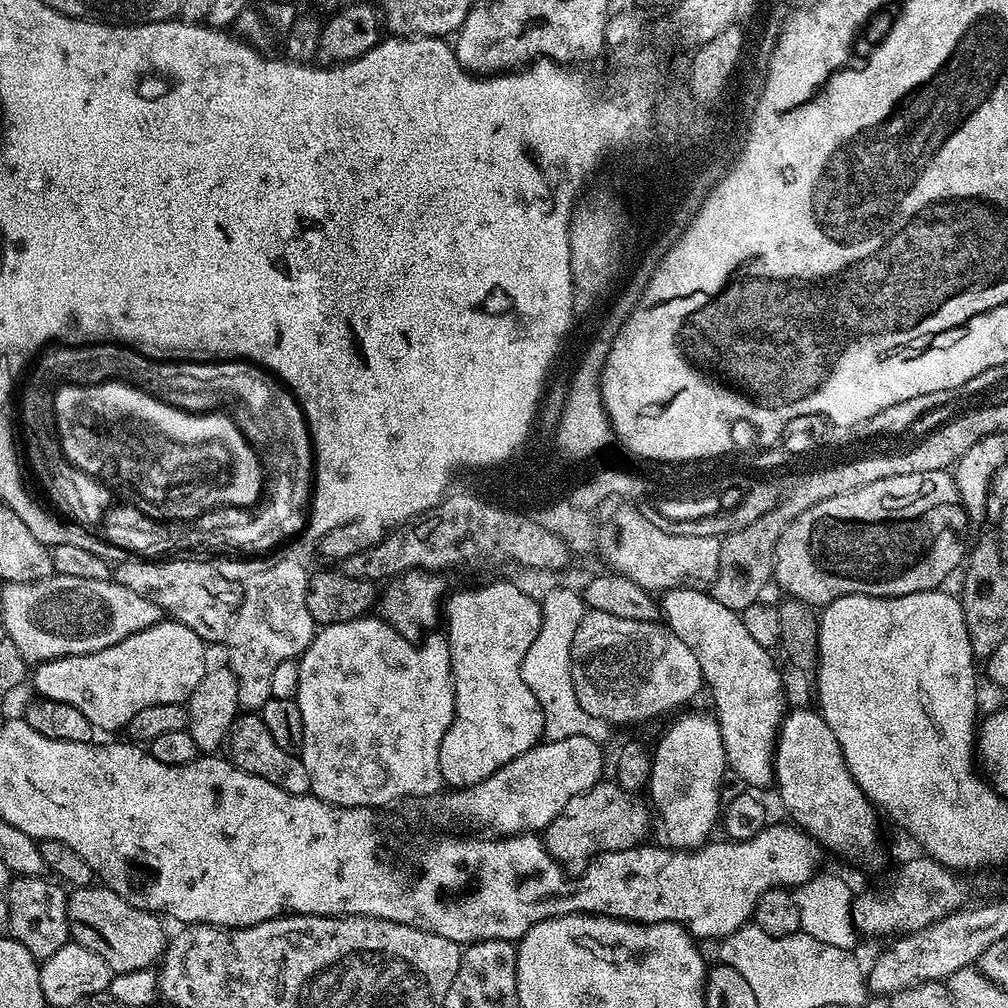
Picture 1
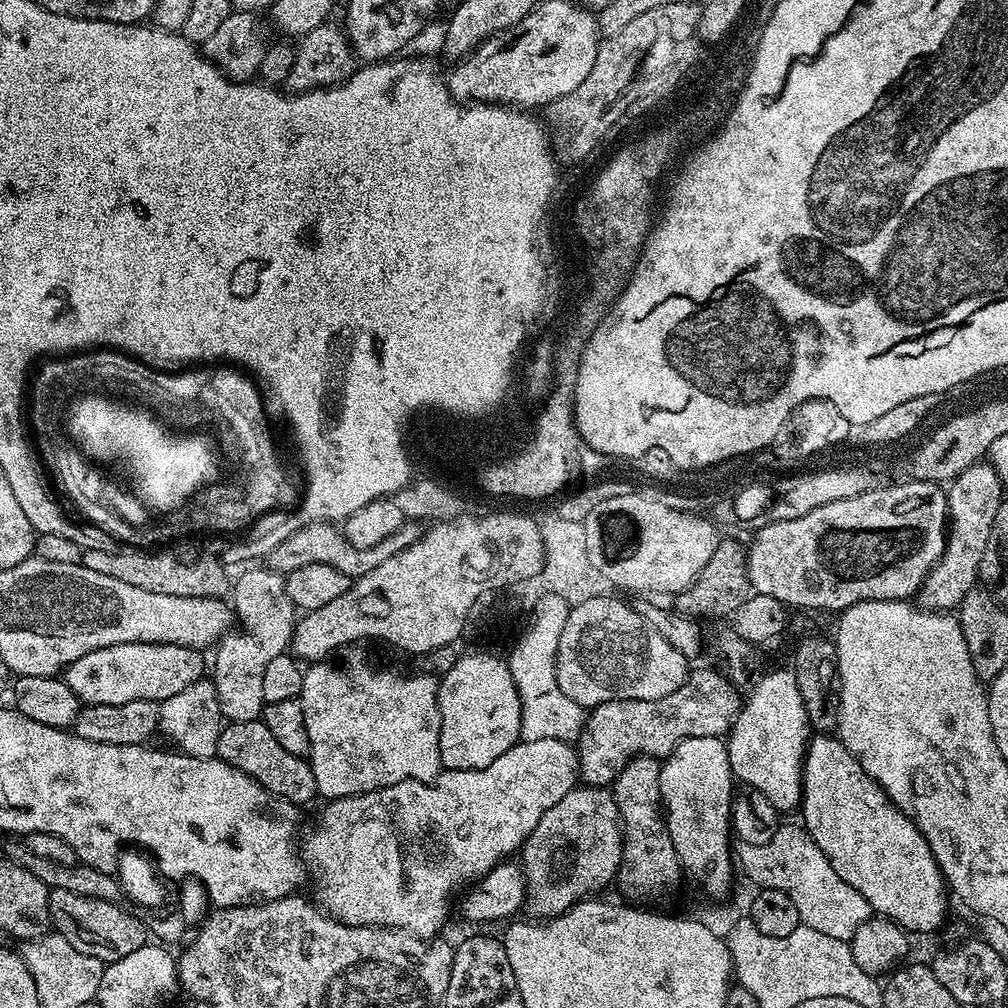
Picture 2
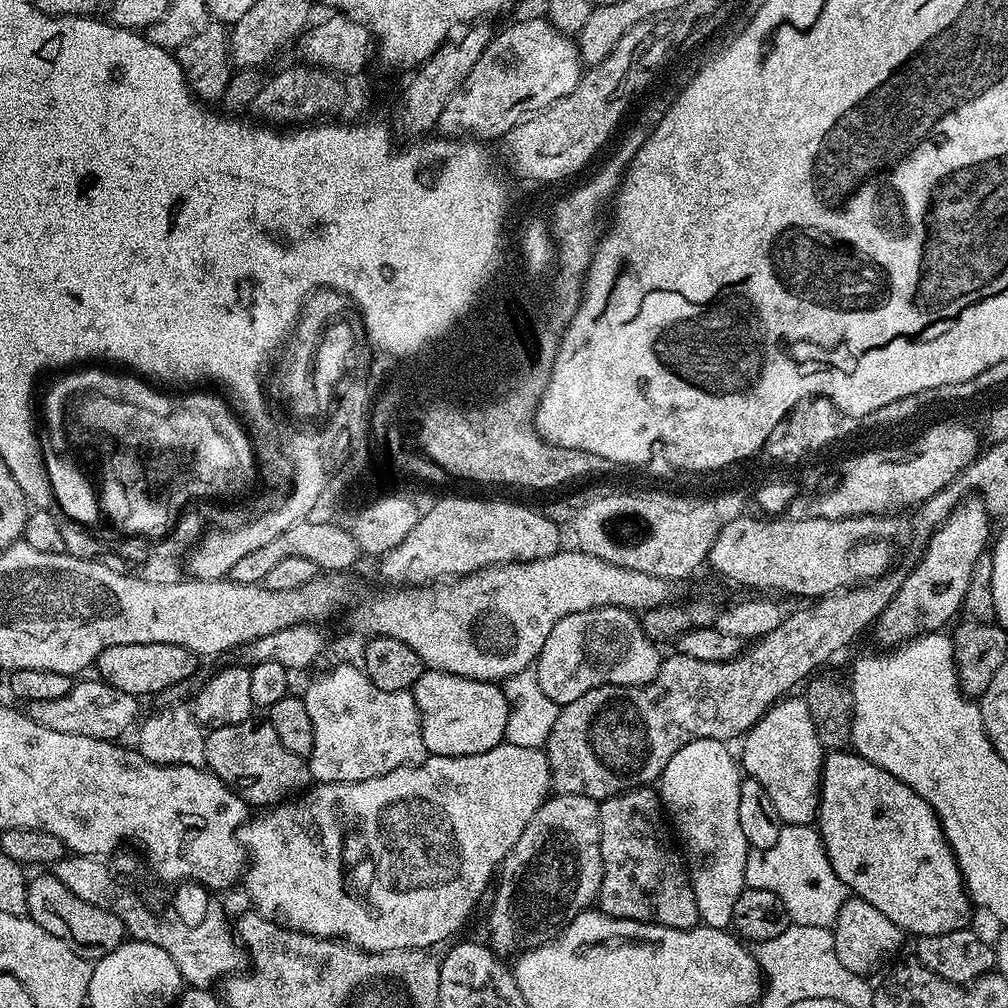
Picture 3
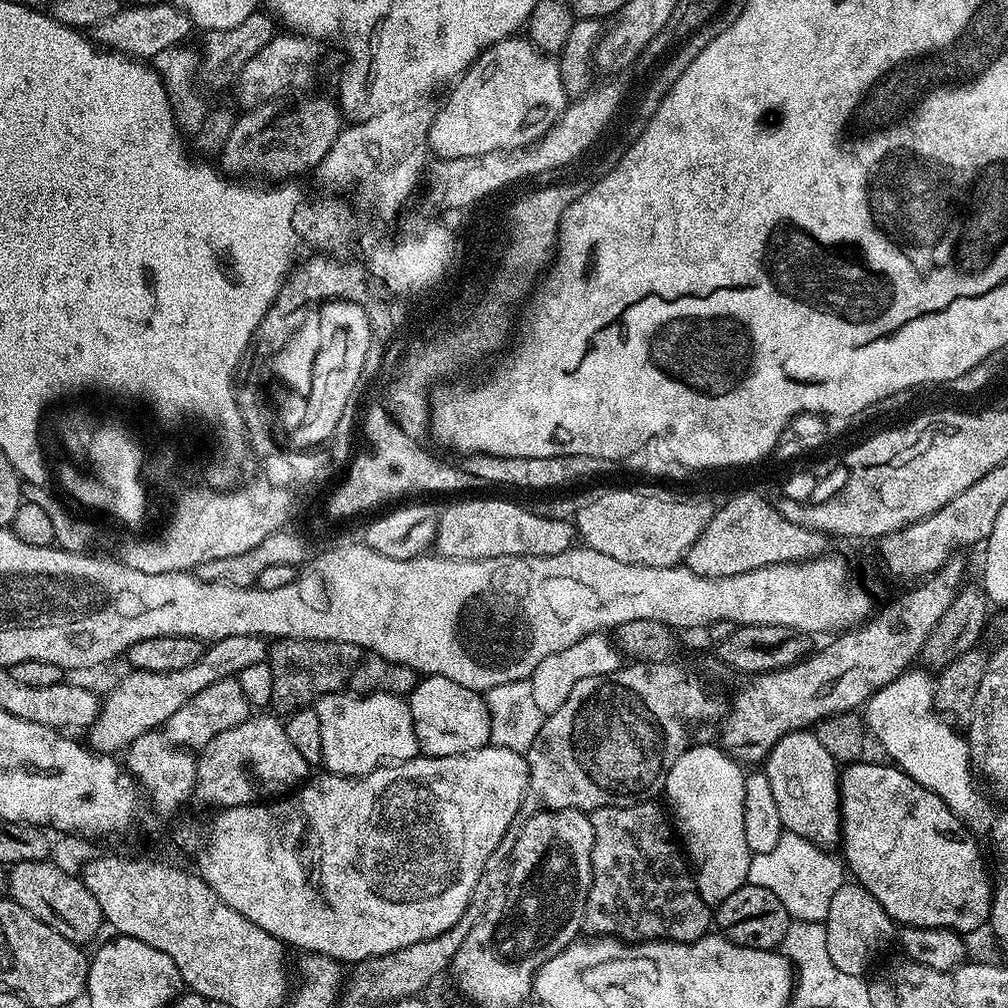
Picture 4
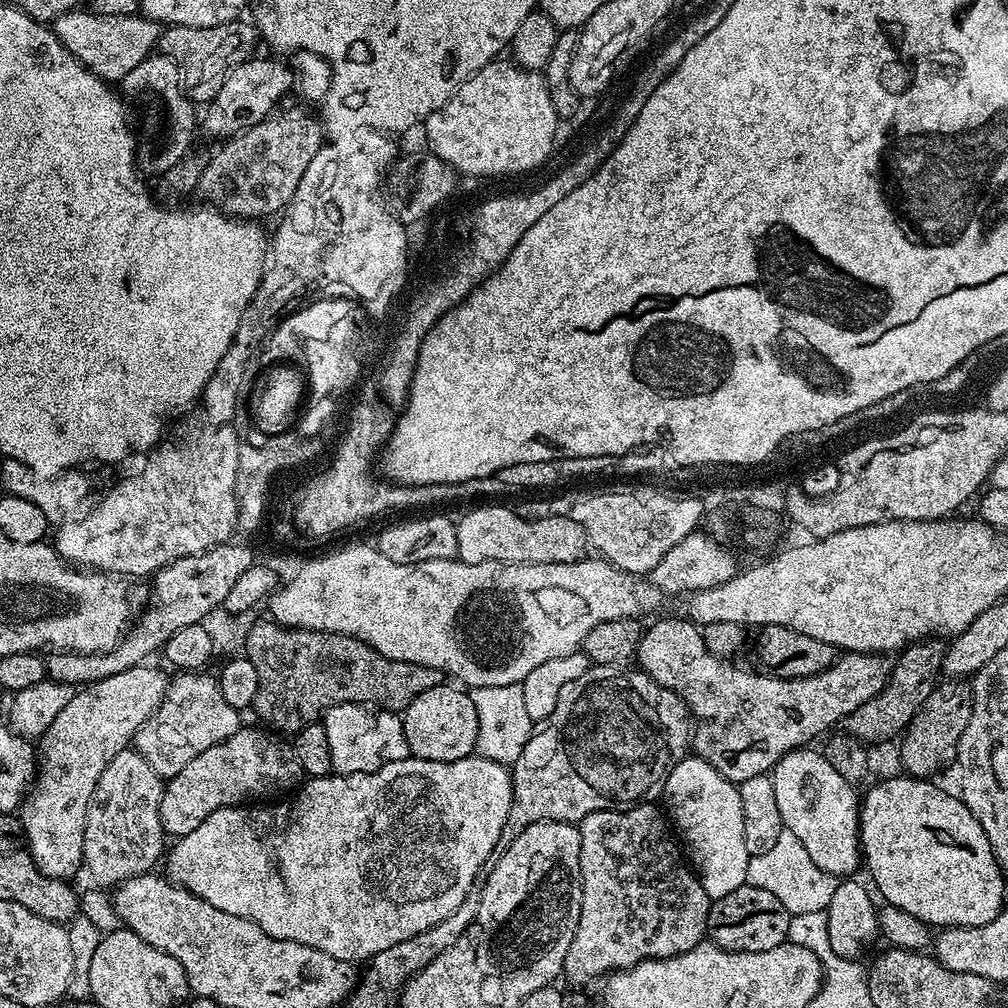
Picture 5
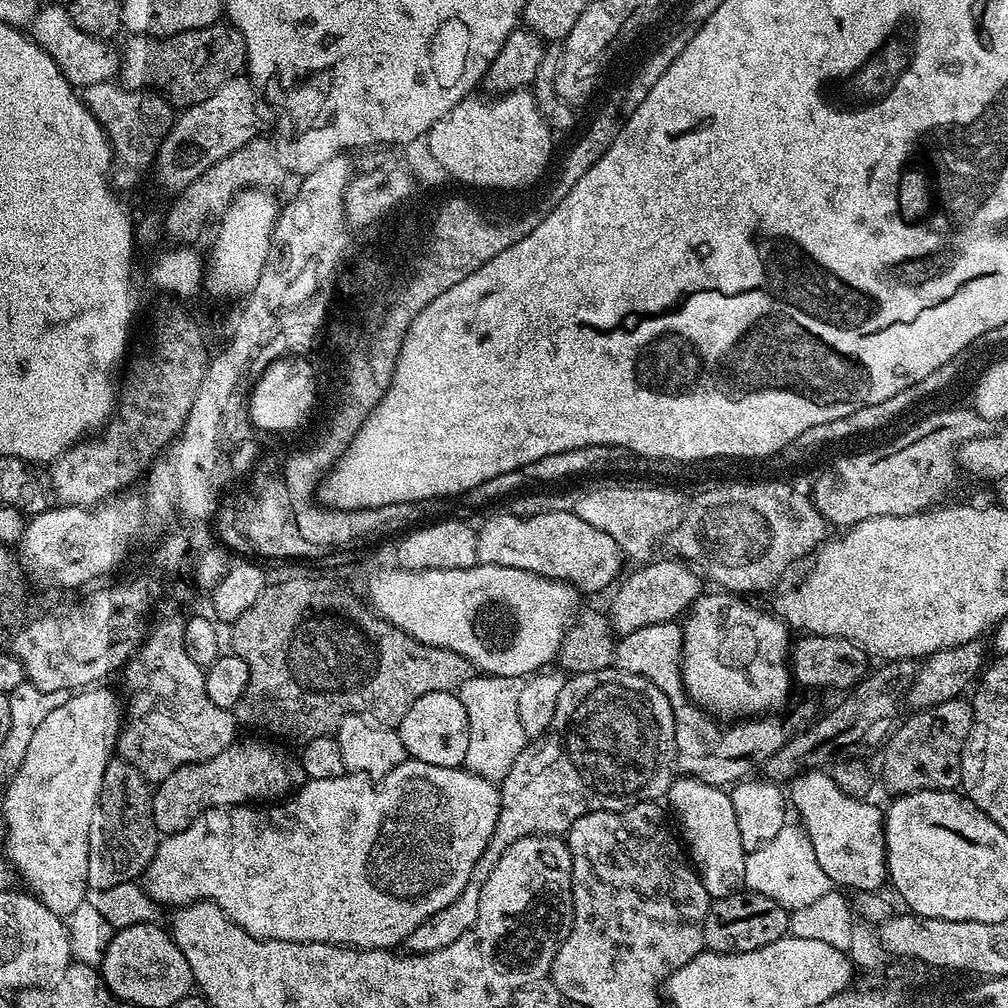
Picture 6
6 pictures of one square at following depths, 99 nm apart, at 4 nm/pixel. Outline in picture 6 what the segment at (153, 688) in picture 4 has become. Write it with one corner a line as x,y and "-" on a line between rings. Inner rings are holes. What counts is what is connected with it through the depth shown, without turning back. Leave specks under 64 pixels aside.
93,686
77,691
72,694
68,702
62,706
55,707
53,711
39,724
38,730
31,736
30,746
27,747
26,756
22,760
22,764
18,766
15,773
10,776
7,781
8,789
4,792
4,808
2,814
6,818
6,830
8,831
6,839
3,841
3,855
7,856
8,863
16,869
19,879
24,880
23,887
27,889
31,895
37,900
43,902
46,910
54,910
54,914
58,914
62,918
66,918
70,914
74,914
74,910
78,910
78,906
82,906
86,902
89,892
88,887
88,867
90,866
90,822
94,822
94,814
96,813
96,803
100,797
102,790
102,778
106,766
114,758
114,753
118,748
120,738
120,730
122,727
122,700
119,695
115,696
110,689
104,688
108,686

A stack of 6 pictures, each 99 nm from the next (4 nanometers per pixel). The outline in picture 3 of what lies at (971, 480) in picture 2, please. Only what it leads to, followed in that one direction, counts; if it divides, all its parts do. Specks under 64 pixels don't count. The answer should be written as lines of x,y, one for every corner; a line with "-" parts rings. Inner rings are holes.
965,502
955,508
950,518
941,522
940,527
932,533
924,557
917,562
912,573
909,571
905,575
900,589
875,622
874,633
878,643
892,644
888,646
906,644
926,632
941,631
945,627
943,624
951,625
957,619
956,611
959,613
964,607
966,586
970,586
974,562
978,562
990,544
988,509
983,503
971,503

